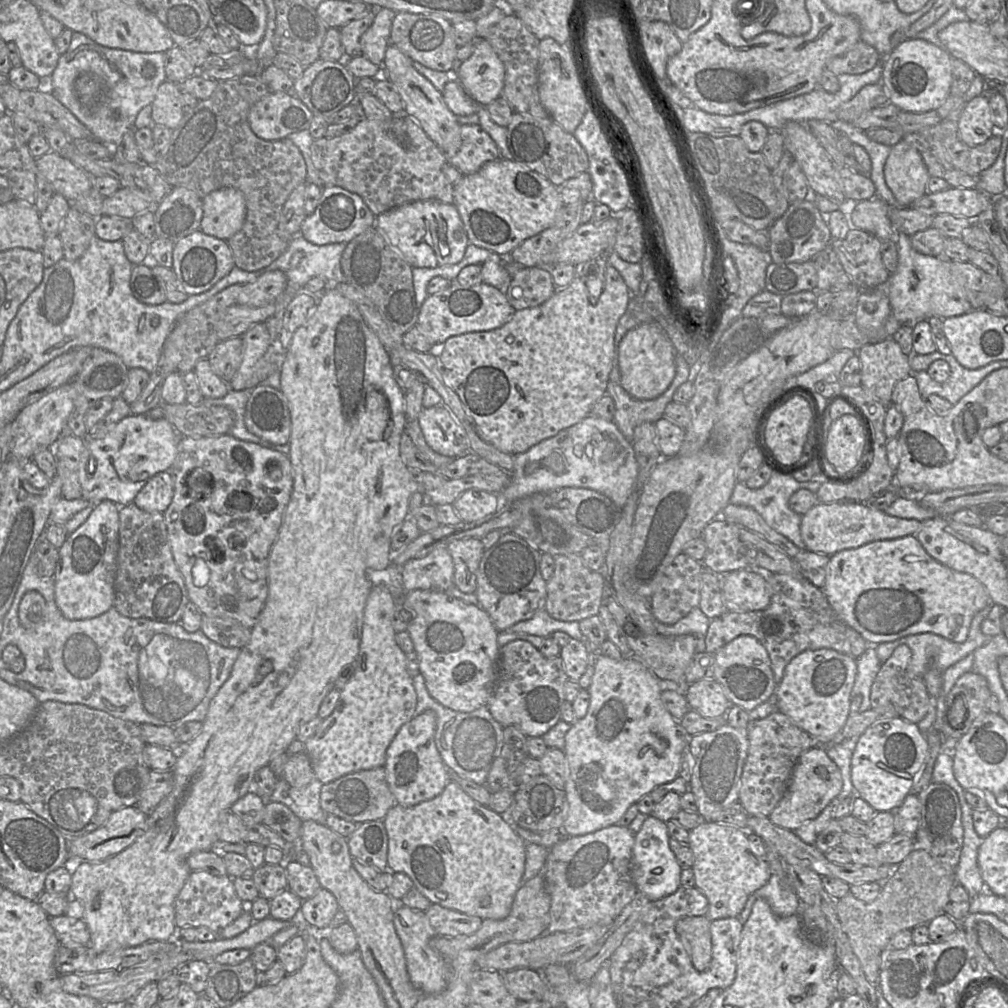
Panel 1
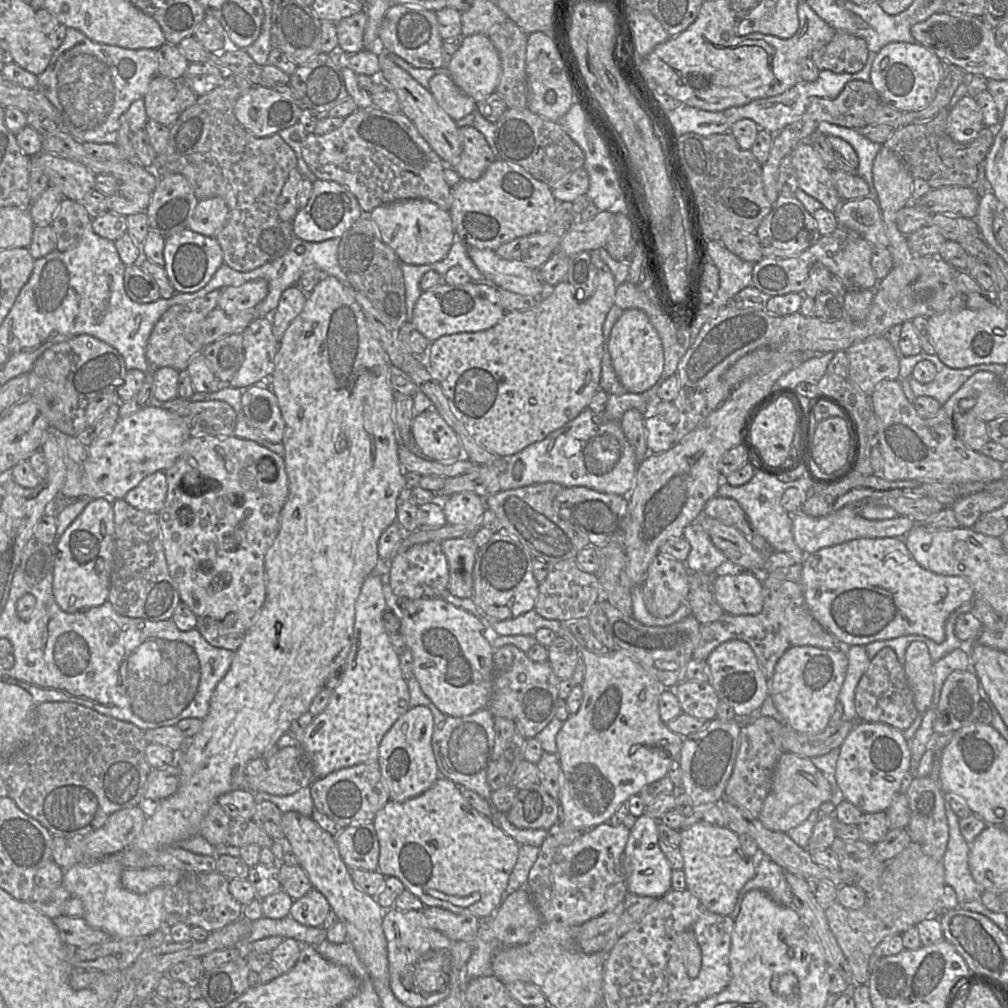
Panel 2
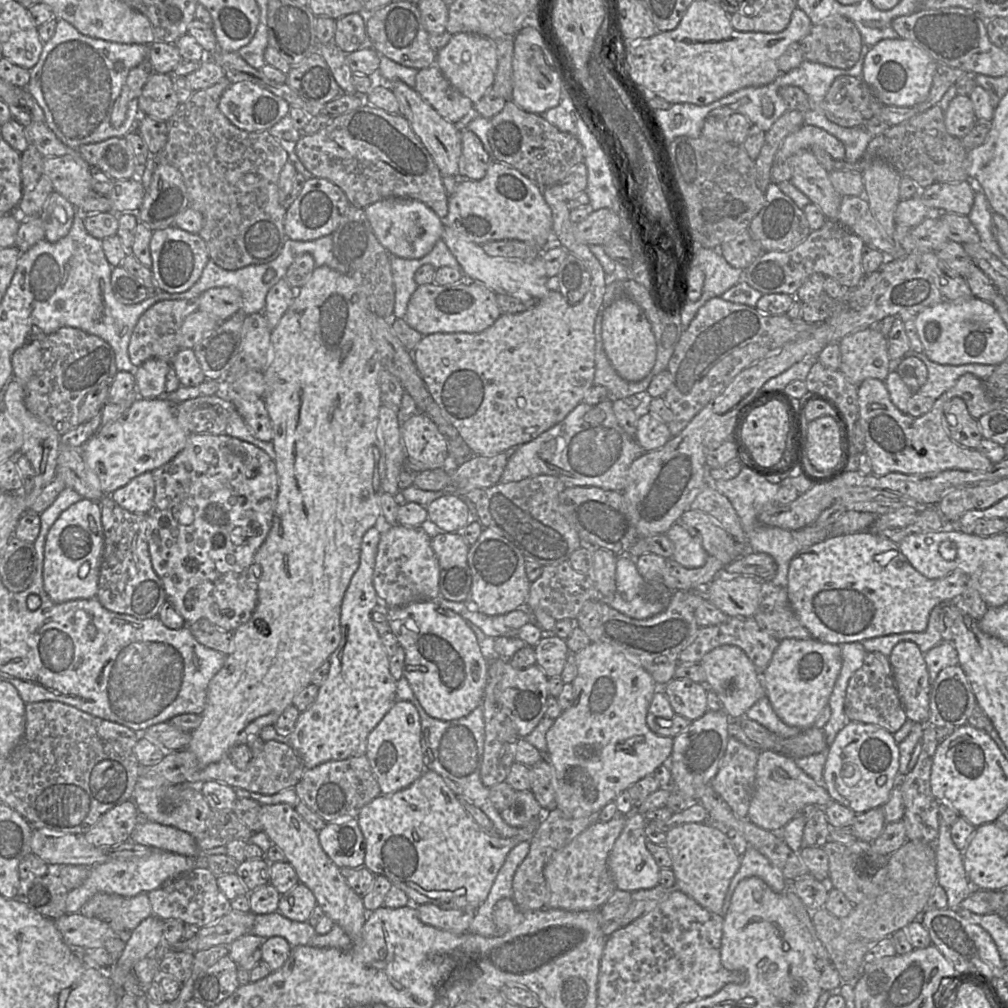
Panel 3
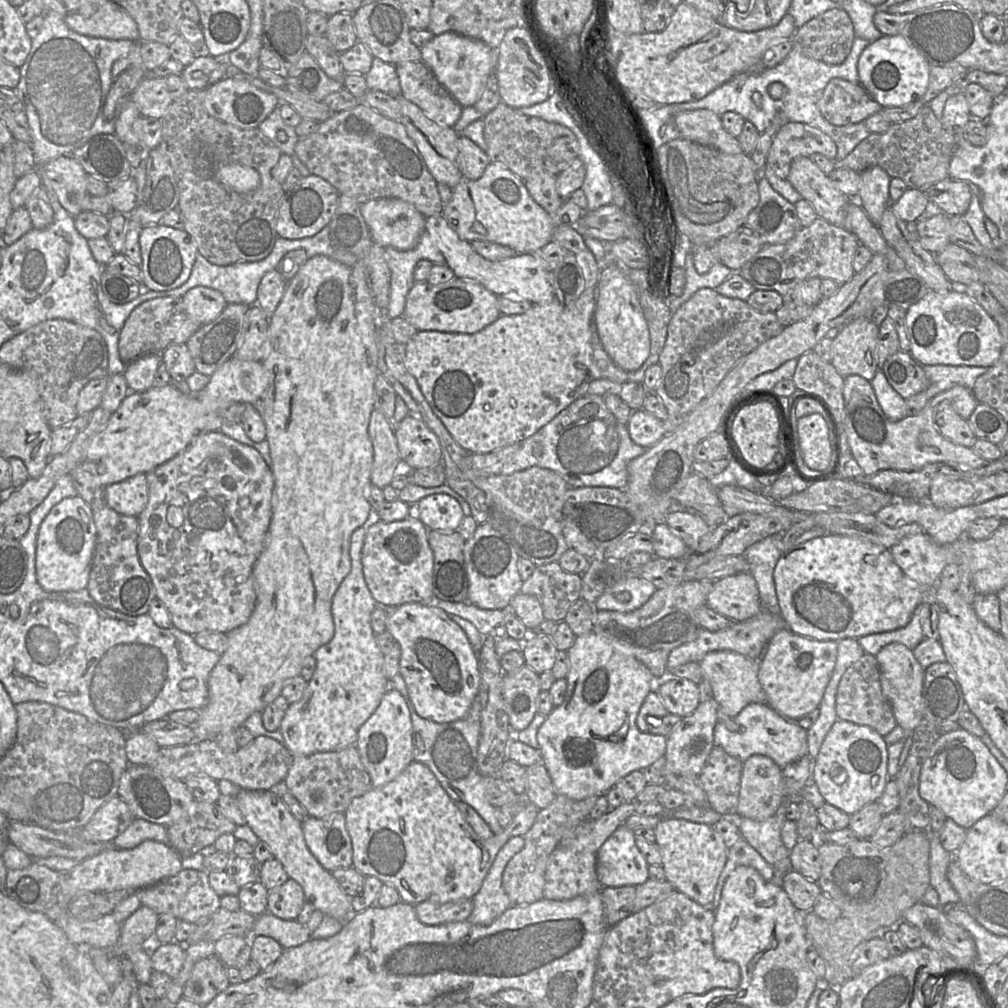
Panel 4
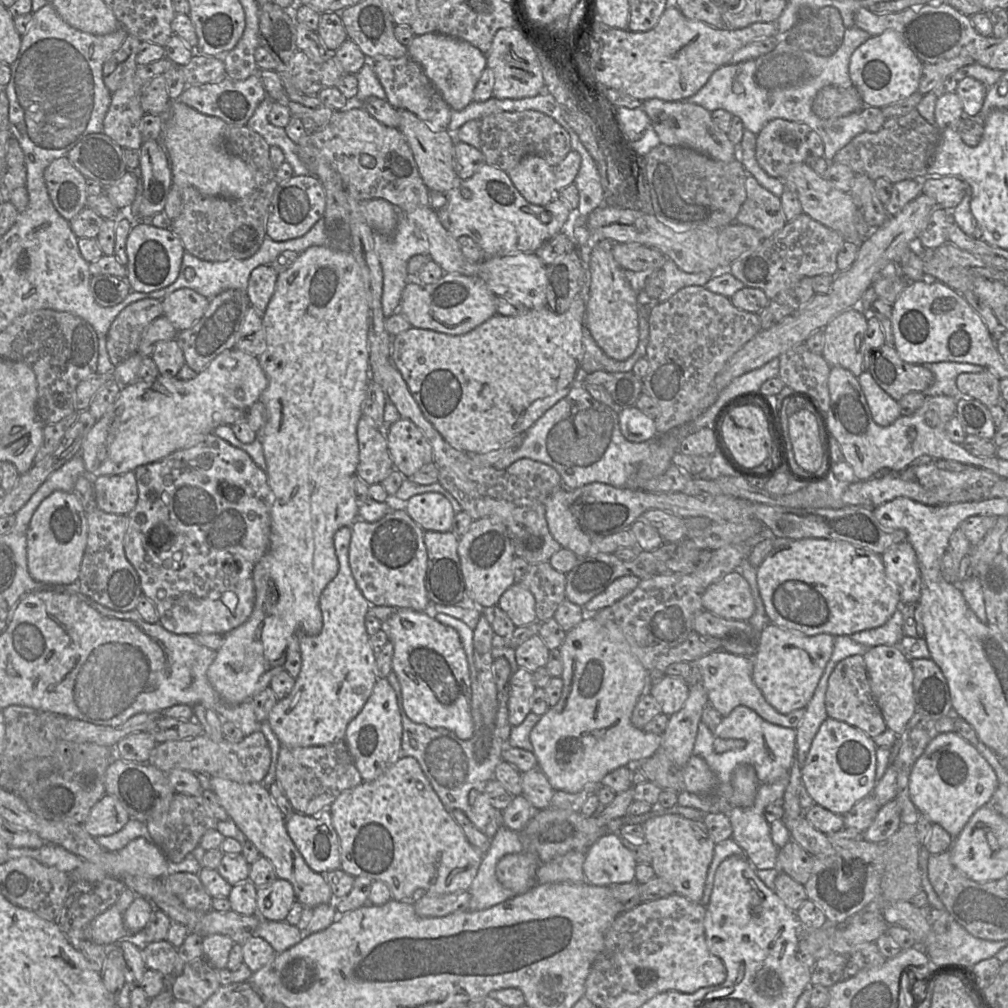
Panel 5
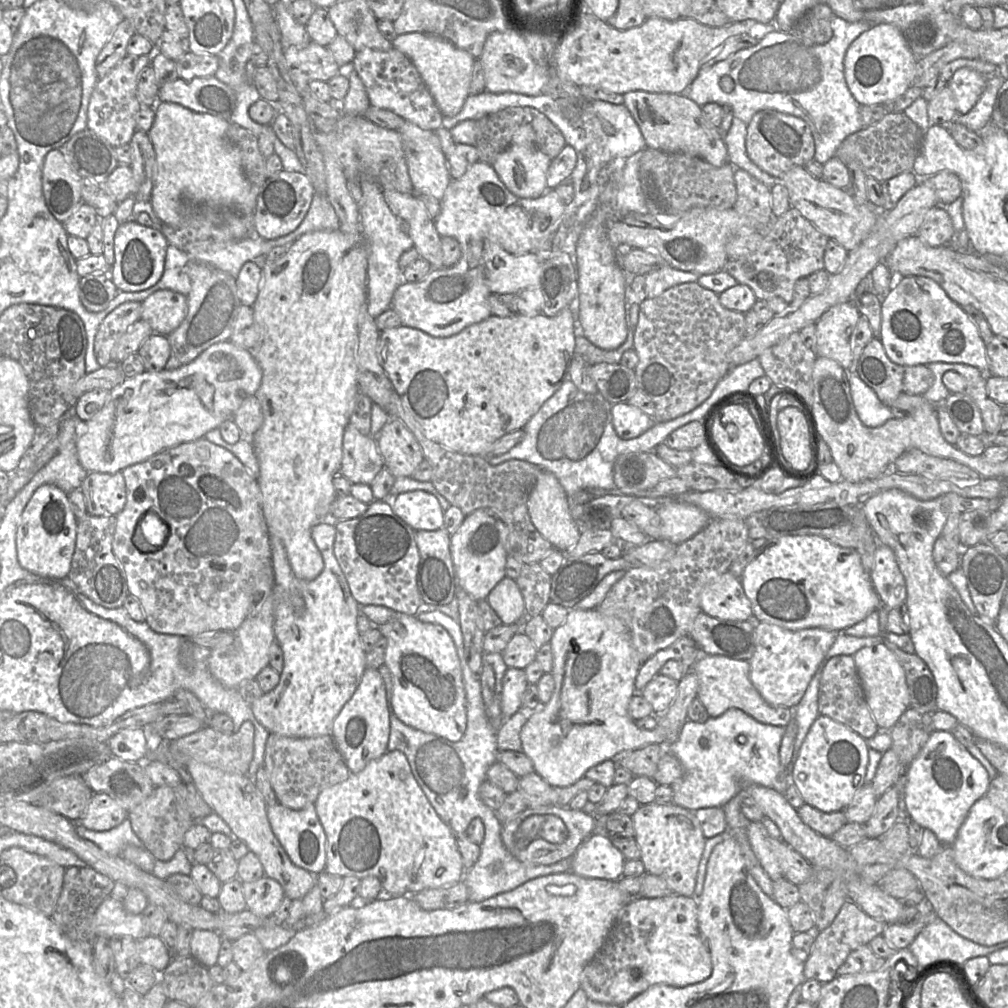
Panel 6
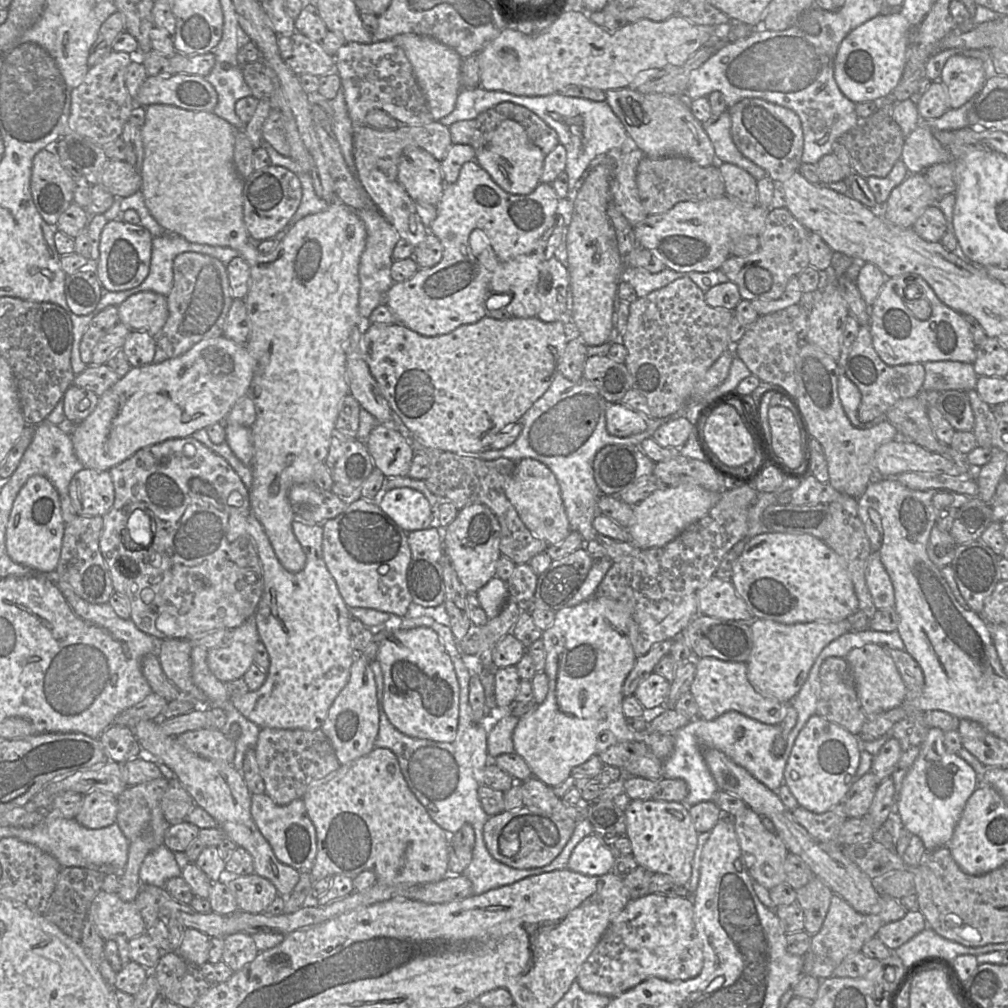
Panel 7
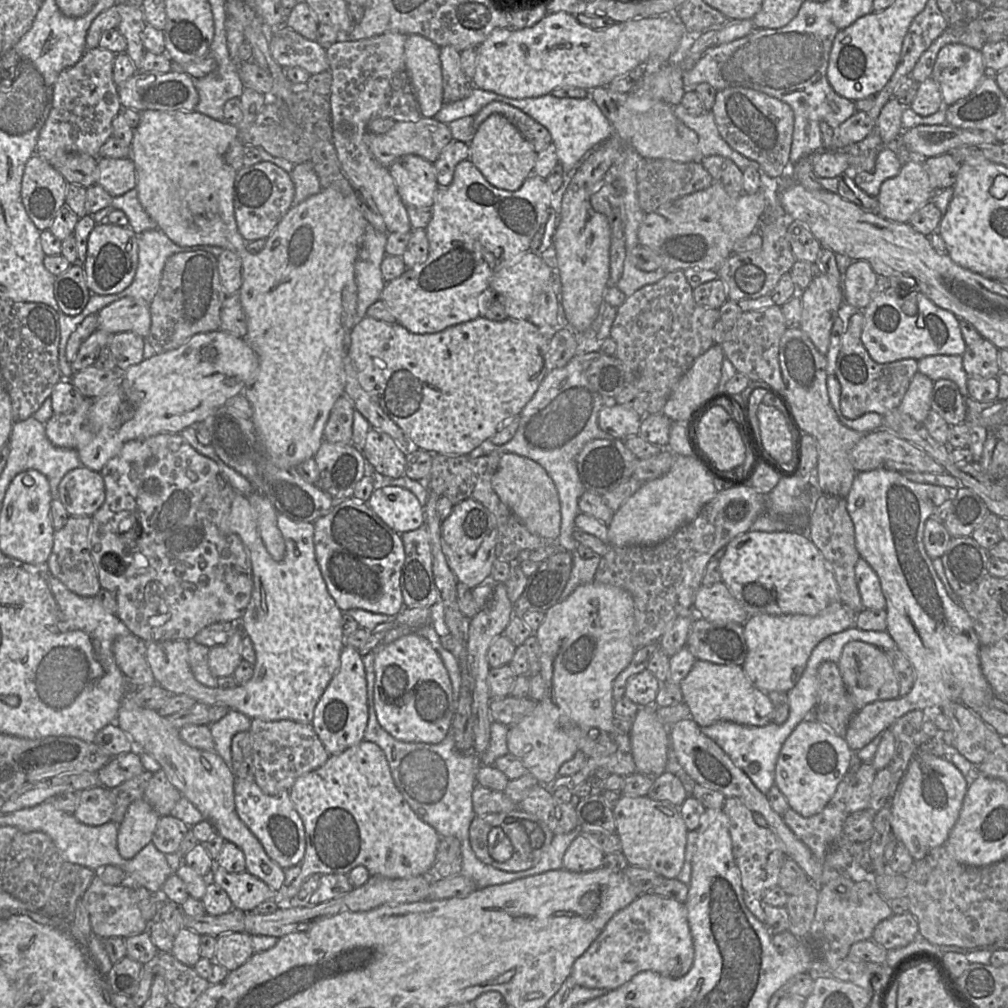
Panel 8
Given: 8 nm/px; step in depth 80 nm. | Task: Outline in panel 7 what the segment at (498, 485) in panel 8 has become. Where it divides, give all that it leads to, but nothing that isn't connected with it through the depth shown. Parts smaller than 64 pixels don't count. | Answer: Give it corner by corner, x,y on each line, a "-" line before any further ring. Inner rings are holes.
532,458
516,462
516,467
506,484
505,495
530,532
549,545
565,540
572,532
557,478
542,462

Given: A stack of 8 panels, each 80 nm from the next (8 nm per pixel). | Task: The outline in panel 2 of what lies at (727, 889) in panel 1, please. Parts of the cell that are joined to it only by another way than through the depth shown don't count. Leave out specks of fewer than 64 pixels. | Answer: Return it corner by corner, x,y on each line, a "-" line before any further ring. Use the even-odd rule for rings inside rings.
697,822
681,829
679,844
683,857
683,872
686,889
698,898
709,912
728,916
734,910
738,896
756,874
756,867
762,857
745,854
738,840
738,834
726,826
715,826

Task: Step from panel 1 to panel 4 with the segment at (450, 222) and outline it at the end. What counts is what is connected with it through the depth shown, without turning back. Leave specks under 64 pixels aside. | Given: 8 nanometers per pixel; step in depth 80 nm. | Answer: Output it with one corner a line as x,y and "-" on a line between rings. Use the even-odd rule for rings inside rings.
378,198
360,204
373,242
407,251
415,247
425,229
426,217
412,204
396,198

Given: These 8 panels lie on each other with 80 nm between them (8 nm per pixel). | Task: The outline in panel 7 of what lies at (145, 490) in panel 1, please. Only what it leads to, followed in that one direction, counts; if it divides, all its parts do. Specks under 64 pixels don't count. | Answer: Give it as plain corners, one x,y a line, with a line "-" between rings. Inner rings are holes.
84,467
69,483
71,503
79,516
103,517
115,499
113,481
109,471

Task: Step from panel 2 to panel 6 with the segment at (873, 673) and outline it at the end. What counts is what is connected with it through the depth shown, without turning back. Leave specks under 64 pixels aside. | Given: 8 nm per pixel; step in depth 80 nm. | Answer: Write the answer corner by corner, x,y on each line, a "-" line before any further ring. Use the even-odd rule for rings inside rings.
835,656
825,664
819,681
818,710
820,715
847,726
866,740
882,731
867,705
853,656

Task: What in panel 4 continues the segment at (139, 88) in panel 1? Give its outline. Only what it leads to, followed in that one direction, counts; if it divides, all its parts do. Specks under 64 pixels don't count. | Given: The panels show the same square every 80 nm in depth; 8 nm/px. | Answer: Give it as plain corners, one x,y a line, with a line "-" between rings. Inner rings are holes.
45,11
42,16
43,16
43,25
39,33
32,39
31,50
24,64
21,67
19,67
20,79
19,79
19,83
15,87
16,94
20,99
20,101
23,103
25,108
30,135
32,137
32,140
29,145
33,151
34,162
36,165
35,170
37,172
40,167
42,167
44,164
48,163
49,161
58,158
60,156
71,155
74,150
84,145
92,137
99,134
115,133
115,125
113,123
110,123
109,116
105,115
105,104
113,80
111,70
115,61
127,56
134,42
127,39
113,40
113,39
90,37
90,36
79,34
74,30
72,30
70,27
68,27
65,21
53,11

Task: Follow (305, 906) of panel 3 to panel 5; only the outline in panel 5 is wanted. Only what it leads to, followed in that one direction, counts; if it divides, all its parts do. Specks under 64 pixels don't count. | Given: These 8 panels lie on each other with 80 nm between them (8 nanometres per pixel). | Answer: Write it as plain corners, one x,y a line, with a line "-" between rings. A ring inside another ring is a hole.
276,879
257,890
257,915
261,919
285,921
296,896
292,884
284,879

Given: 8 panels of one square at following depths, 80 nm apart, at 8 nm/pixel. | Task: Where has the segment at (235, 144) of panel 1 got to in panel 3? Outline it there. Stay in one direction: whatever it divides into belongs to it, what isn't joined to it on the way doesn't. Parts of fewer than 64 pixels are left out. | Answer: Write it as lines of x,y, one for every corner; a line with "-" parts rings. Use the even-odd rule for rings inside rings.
225,78
211,87
194,91
186,102
181,103
174,115
166,121
165,146
153,157
156,163
168,164
182,174
190,208
199,211
203,216
203,225
198,235
206,244
209,260
226,270
237,270
274,260
288,239
284,230
286,208
279,199
278,180
289,157
287,151
268,131
242,130
220,111
220,98
231,84
-
246,174
257,175
257,180
253,184
247,184
244,181

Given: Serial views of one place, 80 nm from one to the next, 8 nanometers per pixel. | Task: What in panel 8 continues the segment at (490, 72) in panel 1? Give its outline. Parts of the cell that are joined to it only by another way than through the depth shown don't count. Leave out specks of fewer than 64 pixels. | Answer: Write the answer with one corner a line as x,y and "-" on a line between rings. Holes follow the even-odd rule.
417,34
406,35
405,67
423,117
434,118
443,101
440,47

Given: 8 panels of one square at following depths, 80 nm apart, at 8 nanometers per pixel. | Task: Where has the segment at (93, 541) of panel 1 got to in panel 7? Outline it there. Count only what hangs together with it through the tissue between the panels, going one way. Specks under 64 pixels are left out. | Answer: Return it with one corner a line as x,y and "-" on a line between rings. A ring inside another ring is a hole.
33,475
17,494
6,527
6,551
16,563
39,572
55,572
59,562
65,522
58,491
44,476

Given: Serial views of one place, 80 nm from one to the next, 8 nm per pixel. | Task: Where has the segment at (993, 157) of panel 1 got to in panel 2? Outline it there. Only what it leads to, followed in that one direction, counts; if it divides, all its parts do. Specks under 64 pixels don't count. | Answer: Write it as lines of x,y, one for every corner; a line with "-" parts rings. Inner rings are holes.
941,61
941,81
933,101
925,108
908,112
902,118
902,127
894,130
883,147
893,151
905,164
915,179
923,179
932,189
941,186
973,187
978,180
979,167
991,149
995,136
990,127
985,126
977,137
969,142
957,142
949,133
949,109
947,108
956,89
968,77
958,66
-
923,115
937,115
929,121
918,121

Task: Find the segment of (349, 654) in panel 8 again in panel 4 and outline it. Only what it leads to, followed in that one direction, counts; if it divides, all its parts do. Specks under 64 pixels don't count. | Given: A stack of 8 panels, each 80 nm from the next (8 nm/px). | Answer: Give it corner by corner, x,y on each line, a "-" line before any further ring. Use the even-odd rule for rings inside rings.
389,687
385,692
377,709
359,728
355,747
370,775
373,788
388,784
414,761
410,709
398,691

